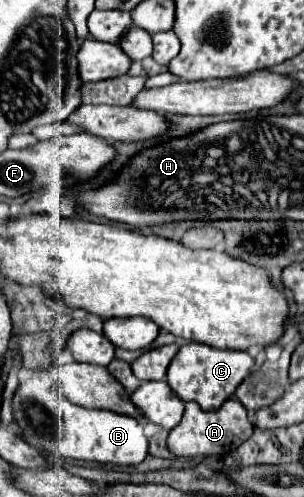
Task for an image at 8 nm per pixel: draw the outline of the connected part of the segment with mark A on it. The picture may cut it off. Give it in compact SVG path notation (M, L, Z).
M229 398L219 410L205 412L199 408L197 402L187 402L185 404L185 414L183 420L169 432L167 446L175 456L211 456L211 454L225 454L233 452L239 442L245 442L253 434L253 426L247 418L247 410L241 406L239 400Z

